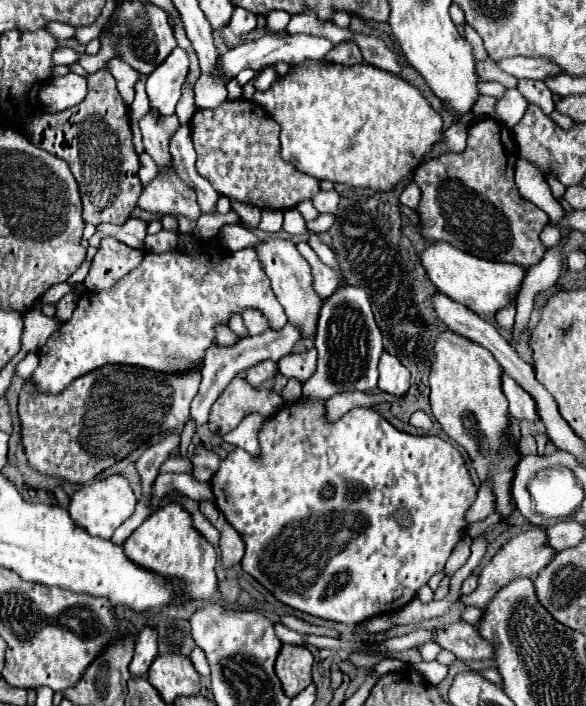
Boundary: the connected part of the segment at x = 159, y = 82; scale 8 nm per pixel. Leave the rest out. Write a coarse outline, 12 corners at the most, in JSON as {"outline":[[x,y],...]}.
{"outline":[[176,48],[146,82],[150,108],[174,114],[188,74]]}

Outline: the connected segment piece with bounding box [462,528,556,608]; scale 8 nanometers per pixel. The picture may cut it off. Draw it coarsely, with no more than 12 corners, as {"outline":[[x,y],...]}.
{"outline":[[546,528],[510,538],[462,602],[482,608],[516,576],[534,578],[556,550]]}

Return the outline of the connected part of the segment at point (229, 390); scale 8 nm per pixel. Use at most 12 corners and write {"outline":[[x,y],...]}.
{"outline":[[236,376],[214,402],[208,426],[224,436],[244,416],[272,416],[278,392]]}

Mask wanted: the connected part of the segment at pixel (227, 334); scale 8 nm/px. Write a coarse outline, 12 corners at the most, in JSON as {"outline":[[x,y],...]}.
{"outline":[[218,326],[220,346],[234,346],[238,338],[228,326]]}

